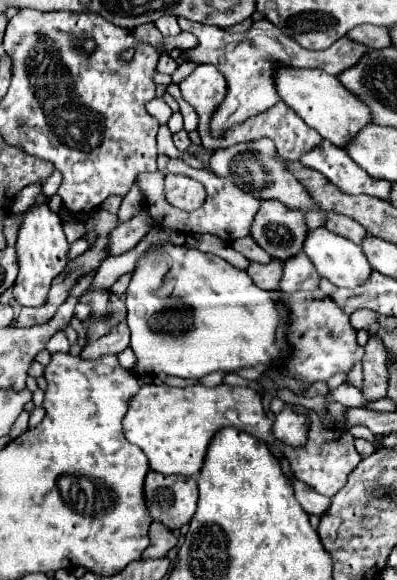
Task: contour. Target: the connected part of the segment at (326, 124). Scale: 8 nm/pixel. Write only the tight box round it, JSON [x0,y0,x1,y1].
[273,66,371,146]

